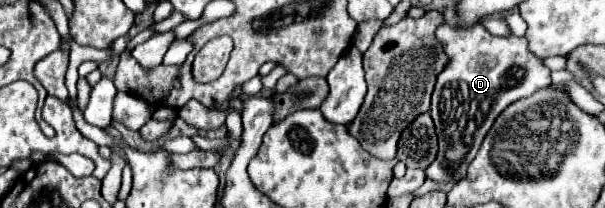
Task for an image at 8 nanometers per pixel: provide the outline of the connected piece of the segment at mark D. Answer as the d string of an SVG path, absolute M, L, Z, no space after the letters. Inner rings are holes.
M481 24L465 30L441 26L437 38L445 44L449 64L439 74L433 90L431 118L439 136L439 154L425 172L431 180L461 180L495 118L509 104L547 88L551 70L527 48L525 38L493 36ZM513 68L519 68L519 80L509 80Z

